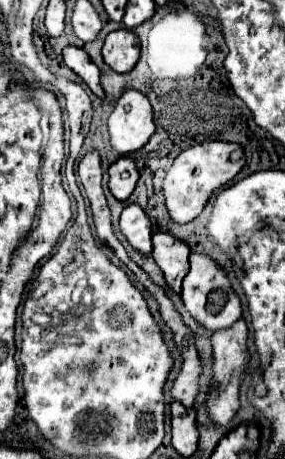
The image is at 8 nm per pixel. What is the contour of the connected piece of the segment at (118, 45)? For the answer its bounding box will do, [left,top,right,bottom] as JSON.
[103,30,139,72]

